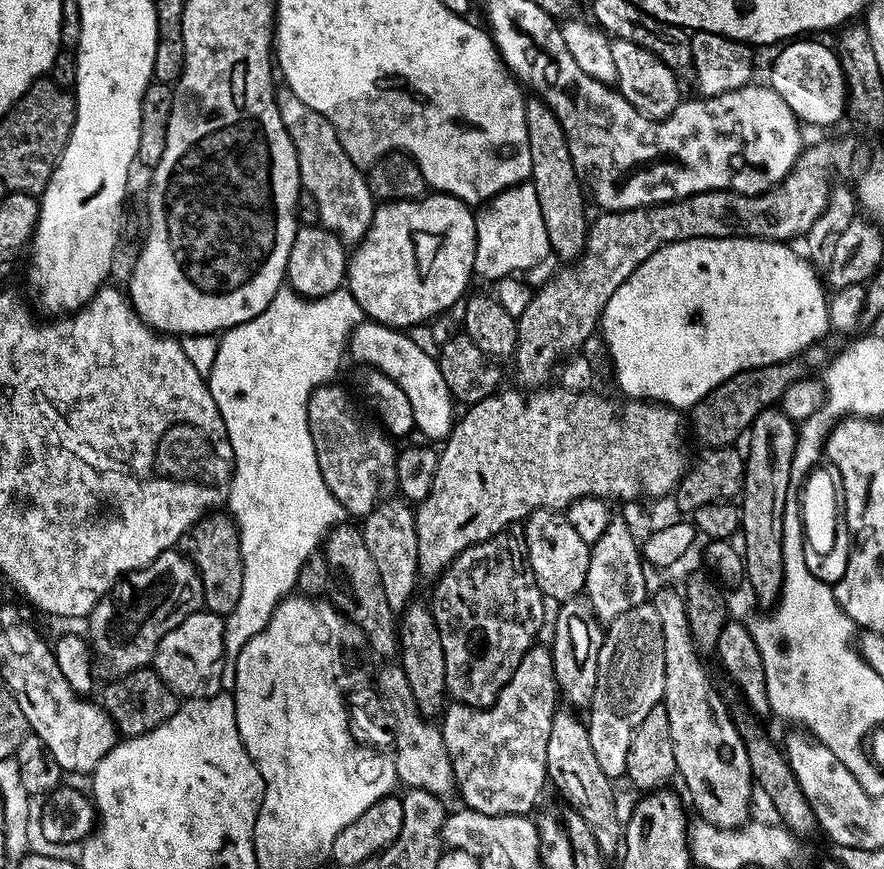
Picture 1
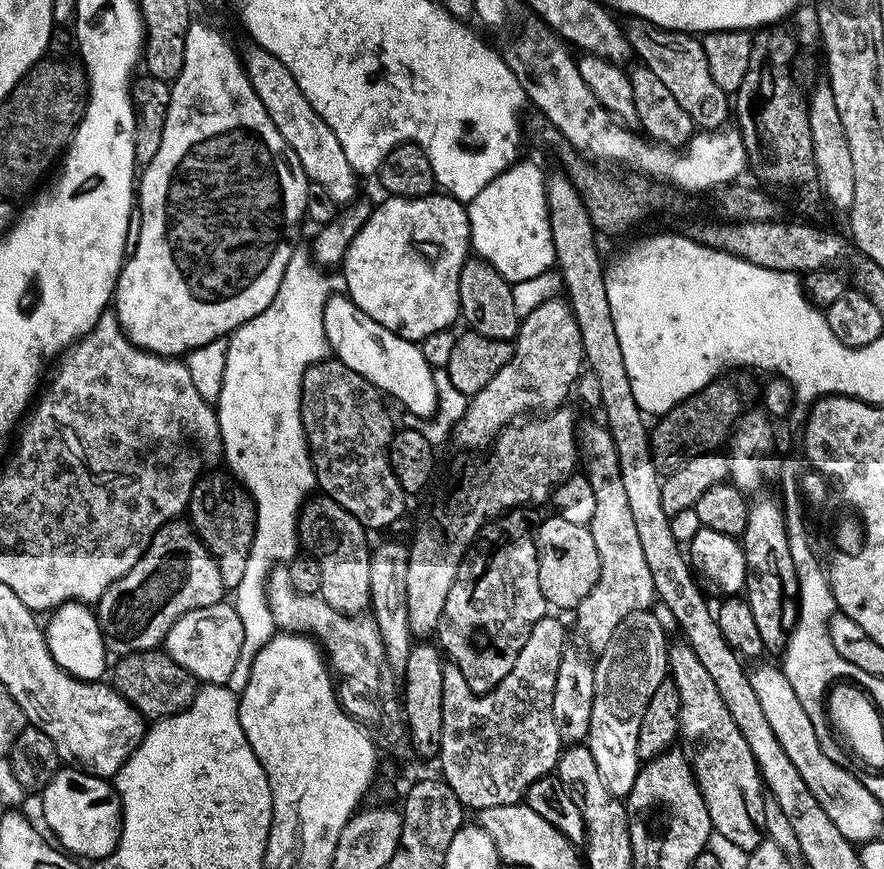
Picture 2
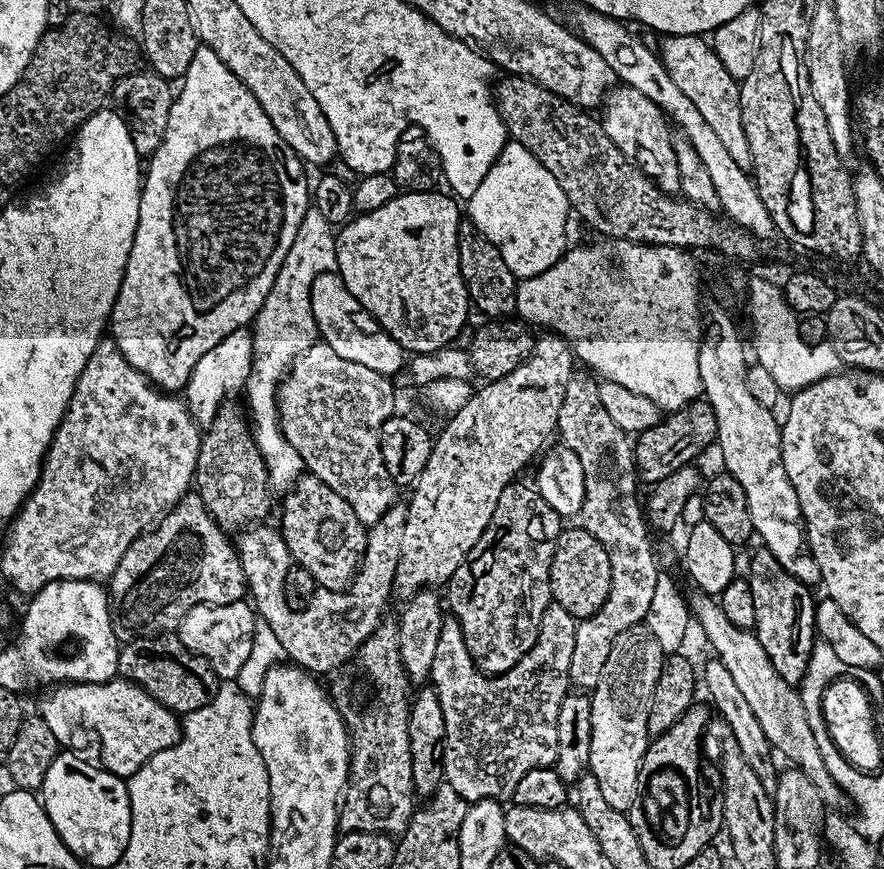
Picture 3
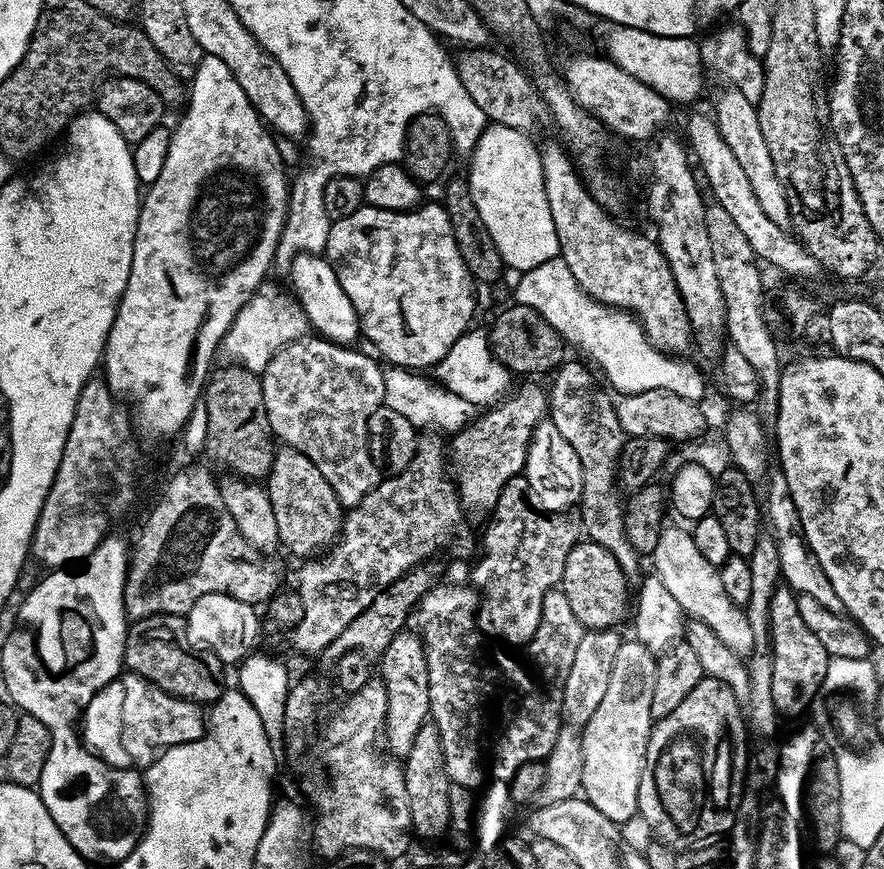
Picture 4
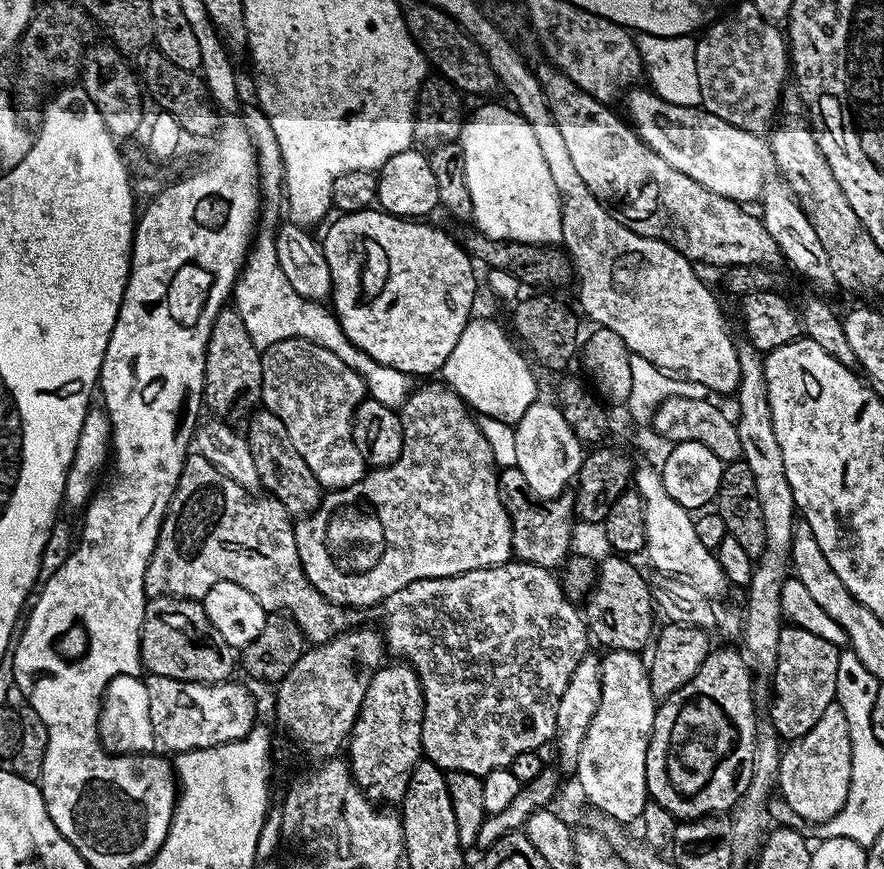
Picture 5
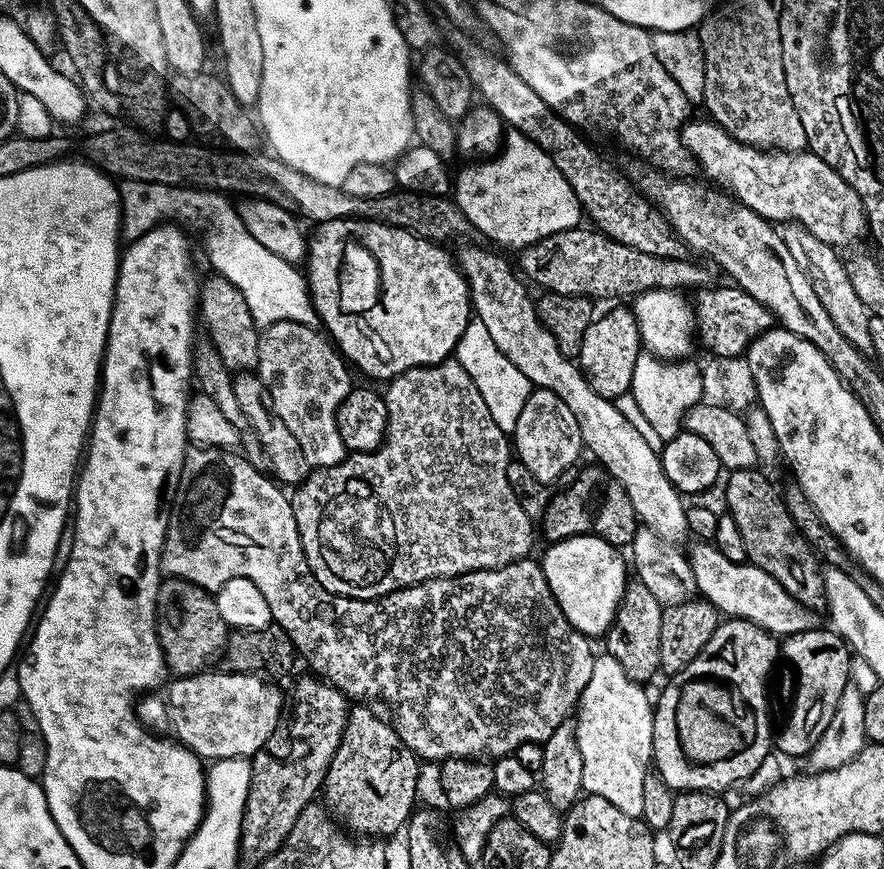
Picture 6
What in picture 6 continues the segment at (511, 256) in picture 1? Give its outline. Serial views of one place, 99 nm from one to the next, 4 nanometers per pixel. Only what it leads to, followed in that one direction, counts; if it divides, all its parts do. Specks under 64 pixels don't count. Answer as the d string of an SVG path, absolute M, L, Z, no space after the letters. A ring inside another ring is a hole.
M509 131L498 154L472 163L476 164L462 169L457 180L455 177L454 199L462 214L466 214L466 218L472 223L473 229L477 233L489 236L493 240L491 241L493 245L505 244L508 248L519 250L550 234L570 230L581 223L582 209L574 190L570 190L570 182L562 178L552 159L533 140L526 139L521 132Z

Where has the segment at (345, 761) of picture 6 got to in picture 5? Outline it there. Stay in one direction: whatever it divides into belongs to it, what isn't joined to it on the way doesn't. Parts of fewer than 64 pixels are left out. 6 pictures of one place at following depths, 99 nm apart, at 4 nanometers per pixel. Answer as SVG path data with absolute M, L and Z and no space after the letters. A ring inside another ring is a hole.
M385 663L380 666L385 668L377 667L373 671L366 698L362 698L360 714L346 745L346 759L352 769L353 780L364 789L369 800L380 806L396 806L403 801L412 772L422 758L420 743L424 721L424 691L411 664L392 663L396 664Z

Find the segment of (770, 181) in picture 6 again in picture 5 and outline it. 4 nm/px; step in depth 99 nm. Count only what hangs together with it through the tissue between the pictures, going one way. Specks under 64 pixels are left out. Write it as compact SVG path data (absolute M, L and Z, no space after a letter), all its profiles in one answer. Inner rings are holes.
M640 87L627 93L626 116L654 154L670 162L686 178L694 178L694 182L706 186L706 190L714 190L714 194L722 194L741 206L761 199L768 171L774 168L772 145L763 135L742 130L718 118L718 114L710 114L703 106L674 106L674 102L666 102L655 92Z

